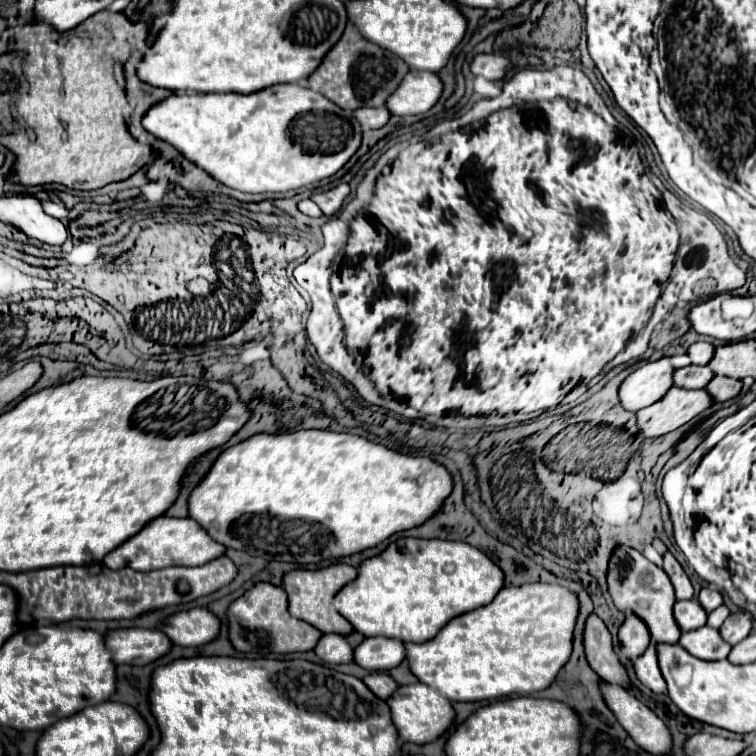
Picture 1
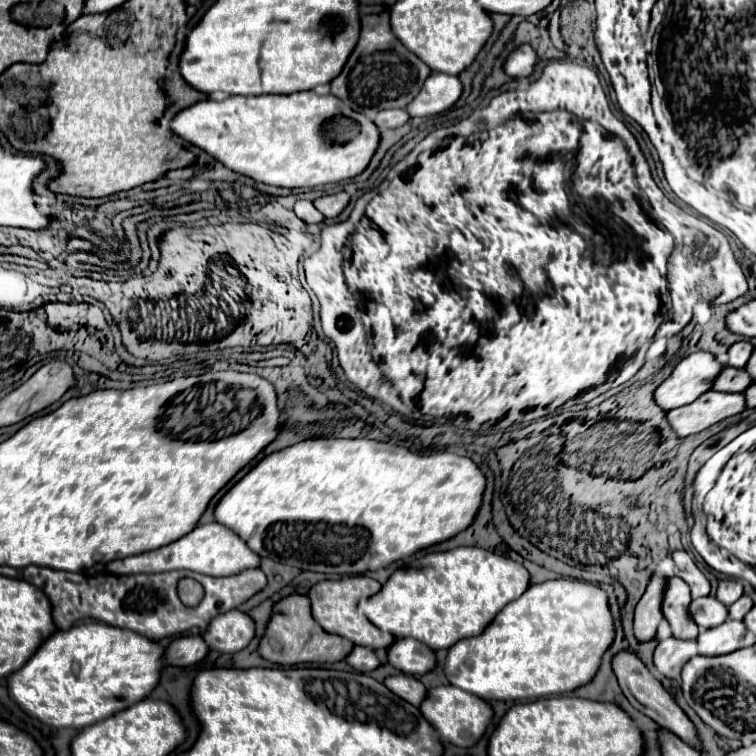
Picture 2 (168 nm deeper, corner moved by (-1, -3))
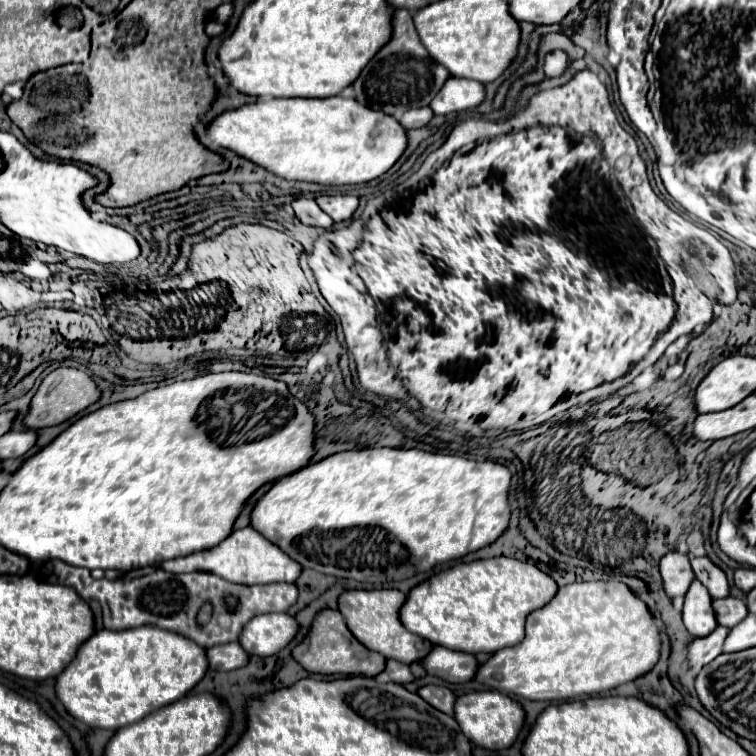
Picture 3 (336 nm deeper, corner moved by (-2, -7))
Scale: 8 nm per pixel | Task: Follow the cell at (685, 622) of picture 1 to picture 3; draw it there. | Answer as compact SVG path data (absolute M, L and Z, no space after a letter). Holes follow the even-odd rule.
M732 596L714 600L712 608L716 610L718 626L724 626L724 628L732 628L732 626L736 626L740 620L744 620L748 616L746 604L740 598L732 598Z

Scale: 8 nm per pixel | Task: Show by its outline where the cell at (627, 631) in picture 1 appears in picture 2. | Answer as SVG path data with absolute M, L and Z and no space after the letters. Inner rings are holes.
M655 574L635 608L635 636L639 642L647 642L655 638L657 626L663 618L661 604L663 604L663 592L667 588L667 582L669 582L667 574Z

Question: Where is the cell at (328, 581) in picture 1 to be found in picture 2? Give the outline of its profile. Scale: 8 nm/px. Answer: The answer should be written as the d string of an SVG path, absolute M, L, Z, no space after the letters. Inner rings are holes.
M349 576L349 578L343 578L343 580L325 580L325 582L319 582L319 584L315 584L309 590L309 598L311 598L311 604L313 604L315 620L327 632L339 634L339 636L351 640L357 646L367 646L367 648L373 648L373 650L379 650L379 648L387 650L387 648L393 646L395 636L379 630L377 626L373 626L357 610L359 602L363 598L369 598L369 596L377 594L379 590L381 590L381 584L377 580L373 580L373 578L369 578L369 576Z

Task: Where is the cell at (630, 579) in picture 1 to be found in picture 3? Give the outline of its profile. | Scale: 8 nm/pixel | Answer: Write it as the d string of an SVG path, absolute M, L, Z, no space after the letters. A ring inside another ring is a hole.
M692 582L688 594L684 596L682 622L690 636L708 636L718 624L714 610L710 606L712 598L700 582Z

